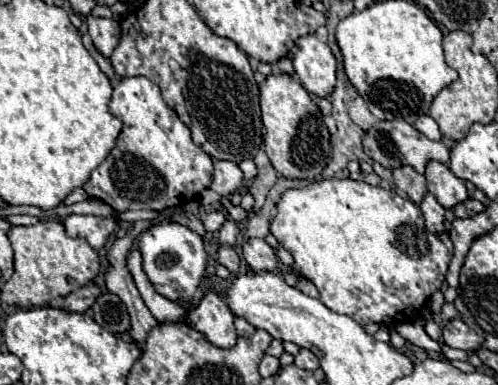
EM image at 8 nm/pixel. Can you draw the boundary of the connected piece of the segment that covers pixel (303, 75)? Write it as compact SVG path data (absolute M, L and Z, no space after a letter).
M316 34L300 36L290 52L300 84L314 96L326 98L336 84L336 58Z

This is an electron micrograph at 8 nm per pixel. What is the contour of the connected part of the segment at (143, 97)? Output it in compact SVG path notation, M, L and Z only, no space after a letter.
M144 76L122 78L112 90L110 112L120 118L124 126L108 158L96 170L92 170L88 182L82 186L90 198L102 200L120 212L164 210L168 206L180 206L182 202L194 200L204 188L208 188L208 182L212 178L212 158L192 142L188 126L184 126L176 112L162 100L160 88L154 82Z

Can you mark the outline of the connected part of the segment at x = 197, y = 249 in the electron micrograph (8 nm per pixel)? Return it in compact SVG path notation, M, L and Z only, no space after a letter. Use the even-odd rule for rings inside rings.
M162 222L140 234L138 248L142 252L142 268L154 290L172 302L192 302L196 288L206 272L206 250L202 238L190 228L176 222Z

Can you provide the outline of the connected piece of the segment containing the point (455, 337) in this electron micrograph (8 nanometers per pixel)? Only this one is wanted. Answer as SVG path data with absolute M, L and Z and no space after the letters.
M460 318L450 320L444 328L442 328L442 338L450 348L462 348L466 352L470 350L478 350L482 346L482 338L470 330Z

